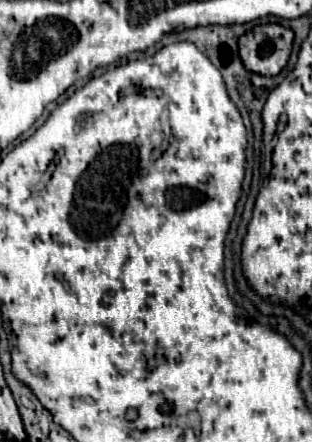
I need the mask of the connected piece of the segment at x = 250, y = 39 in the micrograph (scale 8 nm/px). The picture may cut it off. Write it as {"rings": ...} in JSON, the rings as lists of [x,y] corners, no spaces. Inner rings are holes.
{"rings":[[[266,23],[262,29],[244,33],[238,41],[238,49],[248,71],[274,77],[286,67],[292,41],[292,29],[282,27],[280,23]]]}

